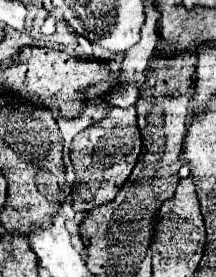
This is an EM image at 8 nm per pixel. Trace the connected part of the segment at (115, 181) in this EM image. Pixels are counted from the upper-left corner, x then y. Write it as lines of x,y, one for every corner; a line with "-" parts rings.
110,109
104,119
92,123
84,131
80,131
70,147
70,159
76,173
76,181
72,185
72,209
74,211
92,211
98,205
110,203
120,187
130,177
138,155
140,155
142,139
136,121
136,109

